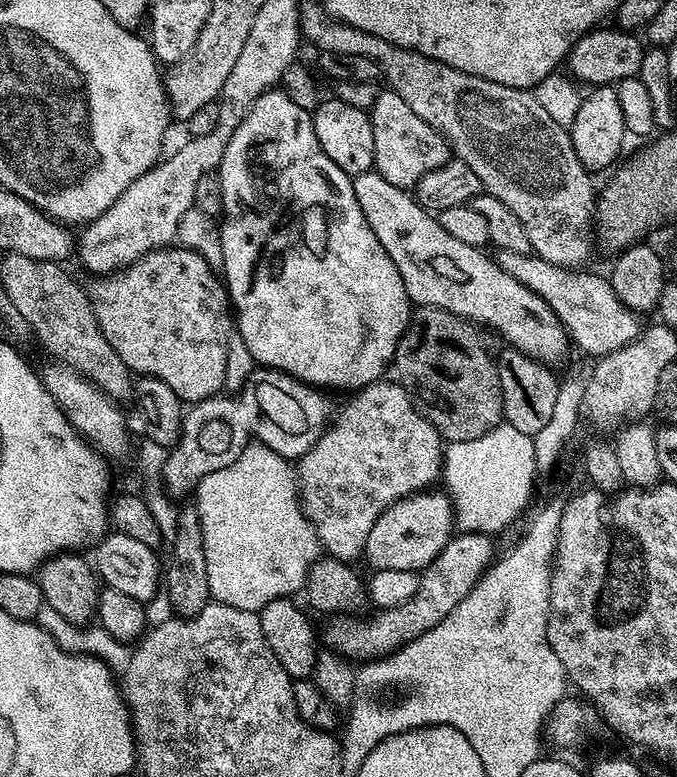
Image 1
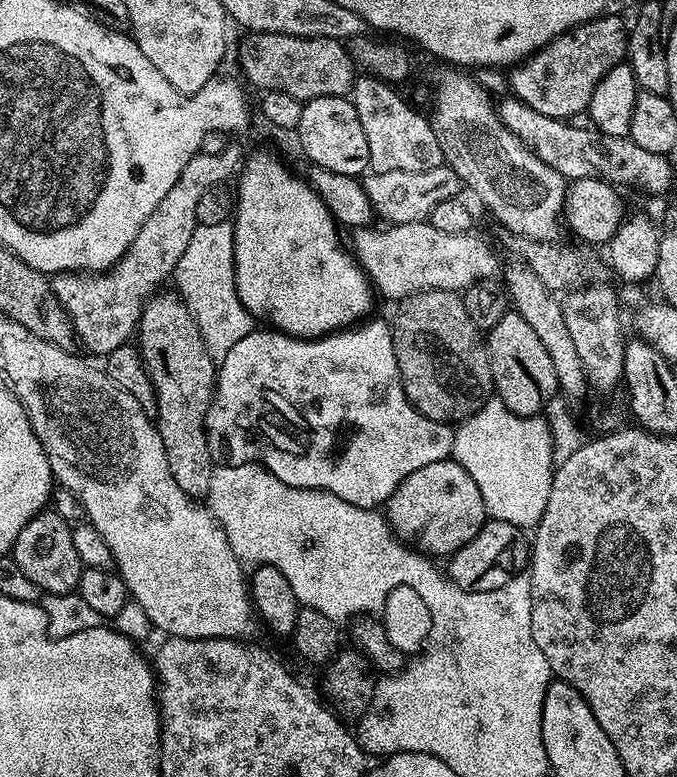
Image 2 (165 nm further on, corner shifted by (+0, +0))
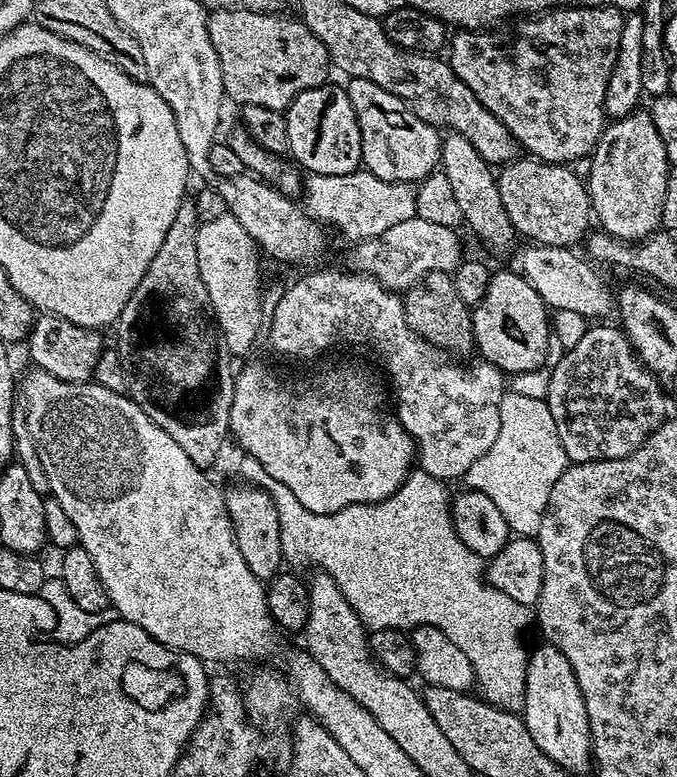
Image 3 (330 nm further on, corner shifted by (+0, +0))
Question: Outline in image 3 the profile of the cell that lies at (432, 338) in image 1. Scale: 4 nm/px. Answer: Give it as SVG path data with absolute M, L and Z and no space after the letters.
M428 272L402 296L406 322L414 334L427 340L433 347L457 357L473 351L476 339L472 333L472 308L454 290L452 276L446 272Z

